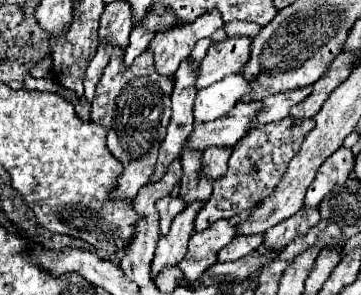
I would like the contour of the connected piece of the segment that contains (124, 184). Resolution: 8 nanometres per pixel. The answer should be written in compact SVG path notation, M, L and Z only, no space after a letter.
M114 47L108 67L96 87L92 99L90 119L108 129L108 149L118 161L122 161L124 171L118 181L118 187L110 197L116 199L134 199L142 185L148 183L154 173L158 147L166 135L166 125L172 117L170 95L174 89L174 77L164 77L154 67L154 53L150 47L134 59L130 67L124 65L124 49Z

